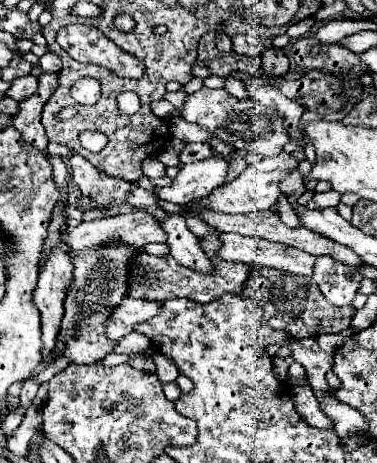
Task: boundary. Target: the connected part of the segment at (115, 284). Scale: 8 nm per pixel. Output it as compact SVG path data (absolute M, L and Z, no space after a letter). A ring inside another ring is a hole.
M107 244L107 248L95 248L95 252L75 252L75 250L71 250L71 260L75 264L75 272L73 272L71 288L67 290L67 300L63 304L65 314L63 314L63 324L61 324L59 336L57 336L57 340L65 346L61 350L61 356L65 356L69 360L69 364L99 362L115 350L117 344L107 340L105 324L111 316L111 308L115 308L115 304L121 304L121 300L127 298L127 266L131 266L131 260L135 260L135 256L139 256L139 252L143 252L143 250L123 248L121 244Z

